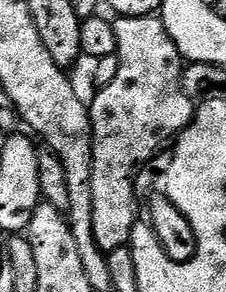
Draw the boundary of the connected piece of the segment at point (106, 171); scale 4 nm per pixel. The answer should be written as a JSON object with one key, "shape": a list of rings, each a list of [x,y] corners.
{"shape":[[[117,16],[116,51],[120,58],[118,75],[110,79],[108,85],[99,90],[93,101],[90,101],[88,117],[92,121],[92,202],[94,203],[94,243],[104,254],[115,249],[125,248],[131,239],[131,229],[138,224],[136,217],[136,172],[156,152],[160,145],[167,146],[173,139],[179,137],[192,121],[197,106],[192,98],[182,91],[180,74],[182,58],[176,50],[174,39],[166,31],[163,20],[159,16],[122,17]]]}

